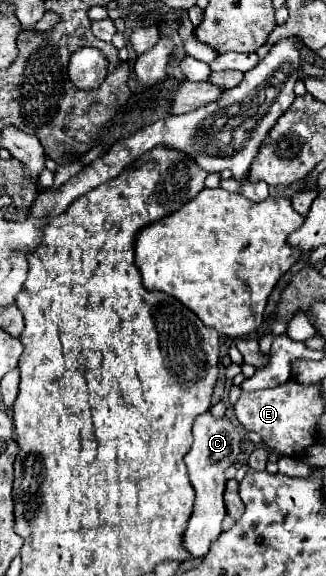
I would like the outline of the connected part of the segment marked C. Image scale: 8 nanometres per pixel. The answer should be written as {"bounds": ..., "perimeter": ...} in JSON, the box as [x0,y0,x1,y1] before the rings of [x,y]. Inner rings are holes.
{"bounds":[183,413,243,559],"perimeter":[[[211,413],[199,415],[193,425],[193,447],[185,455],[185,465],[189,471],[189,481],[195,489],[195,505],[191,519],[187,523],[187,529],[183,533],[183,547],[189,551],[191,559],[203,557],[209,551],[209,545],[221,535],[221,523],[225,517],[225,503],[223,503],[223,491],[225,491],[225,469],[237,461],[237,455],[241,451],[243,433],[241,427],[229,419],[221,417],[215,419]]]}

